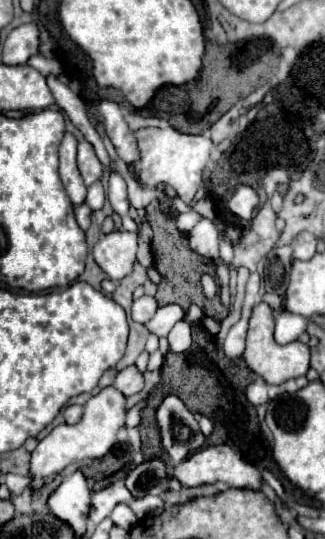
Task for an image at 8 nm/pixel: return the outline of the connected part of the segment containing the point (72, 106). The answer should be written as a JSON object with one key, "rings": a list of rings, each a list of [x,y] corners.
{"rings":[[[48,76],[48,86],[56,98],[56,104],[64,110],[64,114],[72,120],[72,124],[84,134],[84,138],[96,148],[98,158],[102,160],[104,166],[108,166],[108,152],[104,148],[104,142],[98,134],[98,130],[94,128],[94,124],[90,122],[88,114],[86,114],[86,102],[82,102],[78,98],[78,94],[74,94],[68,86],[64,86],[56,76]]]}

